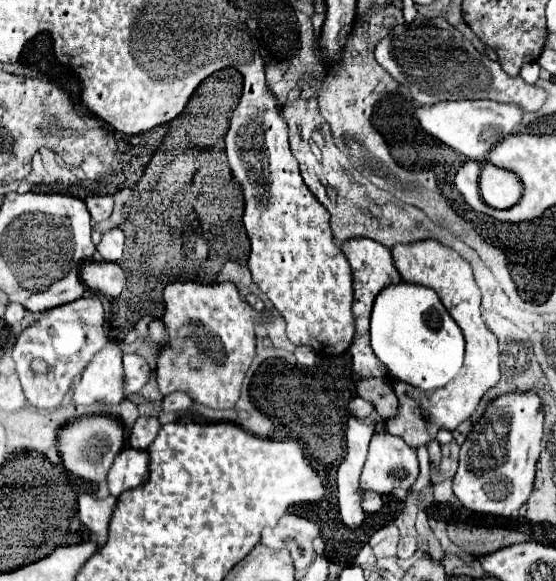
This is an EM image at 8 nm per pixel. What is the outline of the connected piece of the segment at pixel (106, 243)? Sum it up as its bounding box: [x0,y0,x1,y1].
[97,229,125,261]

